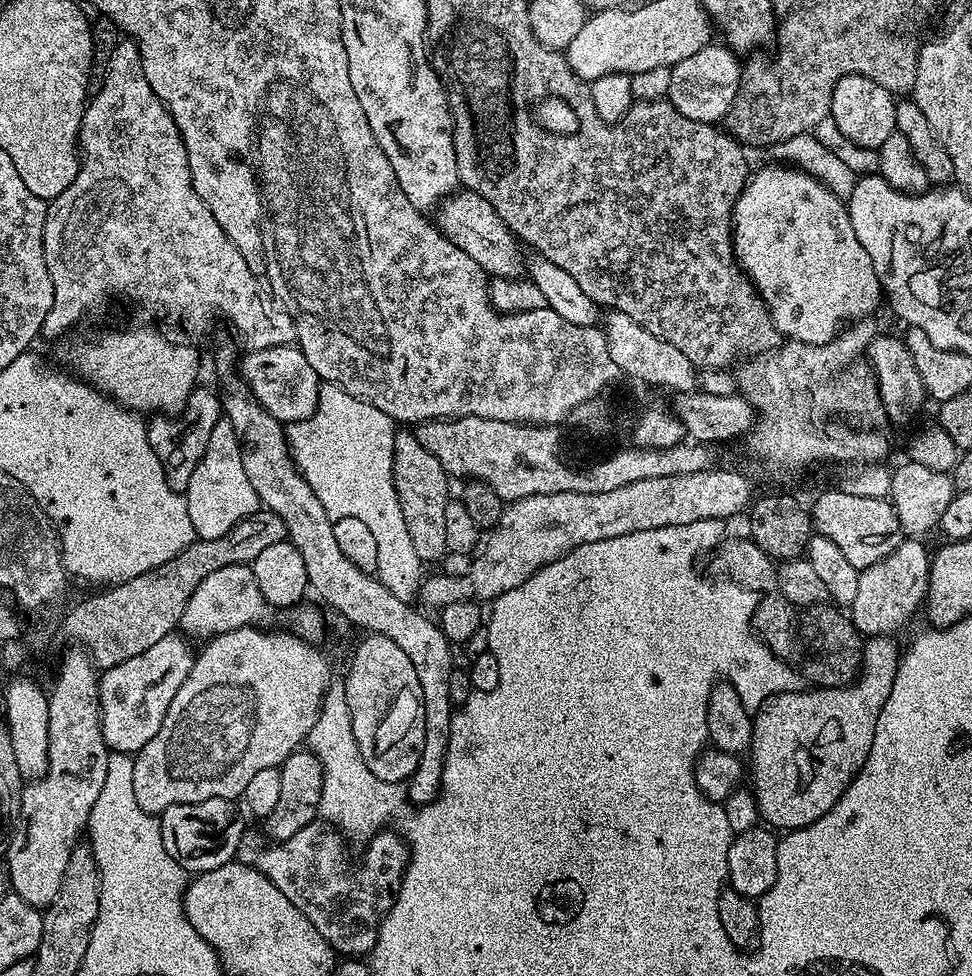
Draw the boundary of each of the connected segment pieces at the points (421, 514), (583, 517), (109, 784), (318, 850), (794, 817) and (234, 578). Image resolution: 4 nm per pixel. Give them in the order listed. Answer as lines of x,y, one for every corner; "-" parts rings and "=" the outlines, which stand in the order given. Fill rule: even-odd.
400,430
394,442
394,462
392,477
396,483
396,493
402,506
402,518
406,518
406,530
410,530
410,538
414,542
414,550
425,565
443,561
449,550
446,546
446,506
450,499
448,472
422,446
419,435
412,430
=
713,466
706,470
702,470
698,474
674,474
673,476
667,476
666,478
642,478
642,482
630,482
630,486
618,486
618,490
606,490
606,494
563,492
562,494
534,494
533,496
522,498
521,500
513,500
505,507
502,518
496,523
495,528
491,529
489,536
492,537
489,538
488,545
486,545
484,549
482,549
483,547
479,549
479,552
481,551
480,557
477,555
475,559
473,559
470,570
461,576
437,574
437,576
430,577
429,580
427,577
420,585
418,596
421,601
424,599
428,604
436,604
435,607
437,609
445,608
448,604
462,602
463,600
491,602
495,600
497,596
501,596
506,590
514,590
518,586
522,586
522,582
526,582
526,578
530,578
538,570
545,568
550,562
560,560
566,554
570,554
578,546
589,544
590,542
602,542
606,538
618,538
622,534
634,534
635,532
641,532
642,530
658,530
659,528
665,528
666,526
686,526
690,522
702,522
703,520
723,520
728,522
731,521
731,516
736,516
744,507
744,511
749,507
750,501
753,499
753,496
751,496
752,488
740,473
731,472
728,468
=
109,751
106,780
102,782
102,790
98,790
98,798
90,810
86,840
96,863
107,865
109,869
139,861
142,852
164,851
159,819
153,813
142,810
142,806
138,806
138,798
134,798
134,759
129,753
=
310,823
298,830
294,838
273,843
268,846
272,848
264,848
256,856
261,840
257,836
252,830
245,831
240,840
239,859
255,865
264,877
274,882
274,886
278,886
278,890
282,890
282,894
286,894
286,898
314,922
314,930
318,930
337,953
345,952
343,955
348,958
363,957
363,952
364,955
371,953
376,945
376,929
388,913
394,889
408,865
408,850
403,839
392,830
376,833
367,841
365,848
368,849
360,860
360,868
340,872
342,836
331,826
=
891,635
874,636
864,640
864,651
854,682
834,688
809,687
809,692
780,692
759,705
752,716
752,768
750,764
751,791
756,799
759,819
773,829
791,830
805,828
810,822
818,822
848,788
860,767
870,754
874,742
874,726
878,726
878,714
890,698
890,686
894,686
896,671
900,665
901,649
896,649
=
235,564
224,566
222,570
214,570
214,574
206,574
206,578
202,578
198,590
194,590
194,594
190,594
190,602
186,602
186,610
180,618
178,628
188,638
193,638
192,636
211,638
239,628
271,625
268,623
271,622
272,615
274,615
274,609
266,602
266,598
262,598
262,590
258,590
258,582
254,582
251,567
246,564

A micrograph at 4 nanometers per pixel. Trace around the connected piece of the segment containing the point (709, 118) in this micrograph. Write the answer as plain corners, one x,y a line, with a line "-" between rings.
709,42
690,58
671,65
669,90
666,99
686,118
694,118
703,124
721,121
735,102
742,87
742,64
737,53
723,43

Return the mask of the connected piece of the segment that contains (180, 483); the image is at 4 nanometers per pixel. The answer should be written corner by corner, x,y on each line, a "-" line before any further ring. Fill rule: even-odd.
198,386
190,394
186,406
179,414
156,414
147,421
148,437
154,454
158,454
158,462
162,462
162,470
168,485
178,493
187,493
190,474
198,466
202,454
206,454
206,442
210,442
210,434
214,425
222,418
222,401
215,391

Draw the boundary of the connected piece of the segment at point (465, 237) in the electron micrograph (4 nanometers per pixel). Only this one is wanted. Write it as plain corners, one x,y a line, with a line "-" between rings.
457,190
445,195
434,212
434,223
458,250
466,250
470,258
482,265
484,271
494,278
520,278
526,272
526,259
521,241
509,230
506,222
496,213
494,206
482,198
482,194

